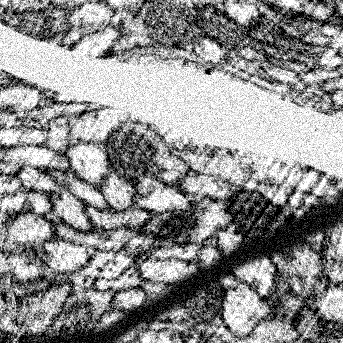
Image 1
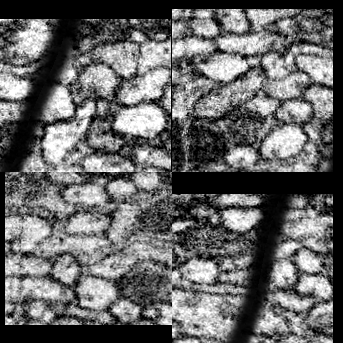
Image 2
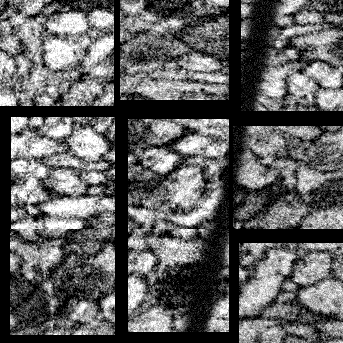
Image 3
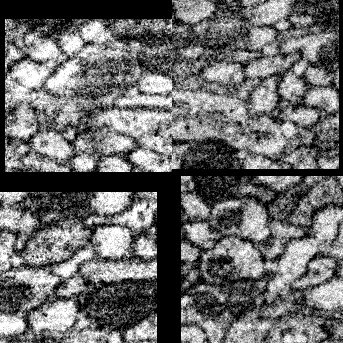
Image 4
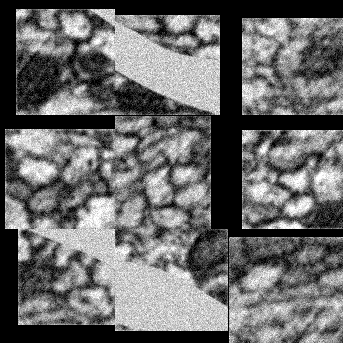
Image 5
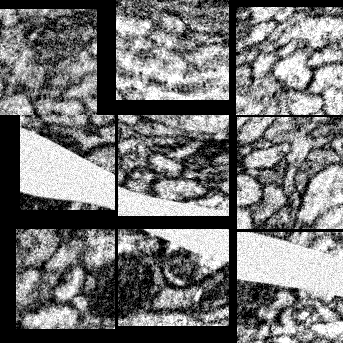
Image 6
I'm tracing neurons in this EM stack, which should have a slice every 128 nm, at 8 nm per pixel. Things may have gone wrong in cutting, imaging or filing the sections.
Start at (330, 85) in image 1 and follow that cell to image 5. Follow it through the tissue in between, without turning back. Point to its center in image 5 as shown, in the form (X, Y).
(131, 213)

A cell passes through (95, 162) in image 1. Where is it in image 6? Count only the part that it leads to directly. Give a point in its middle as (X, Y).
(17, 108)

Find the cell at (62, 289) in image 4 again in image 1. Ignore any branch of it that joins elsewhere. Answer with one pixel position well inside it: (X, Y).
(126, 300)

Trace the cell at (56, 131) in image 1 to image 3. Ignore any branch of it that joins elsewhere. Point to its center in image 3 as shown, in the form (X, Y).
(58, 124)

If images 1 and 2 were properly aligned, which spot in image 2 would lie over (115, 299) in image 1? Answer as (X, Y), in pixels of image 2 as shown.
(296, 111)

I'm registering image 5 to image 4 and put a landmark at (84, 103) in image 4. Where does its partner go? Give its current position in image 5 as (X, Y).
(330, 82)

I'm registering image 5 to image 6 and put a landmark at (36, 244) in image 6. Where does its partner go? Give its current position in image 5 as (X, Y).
(258, 159)

